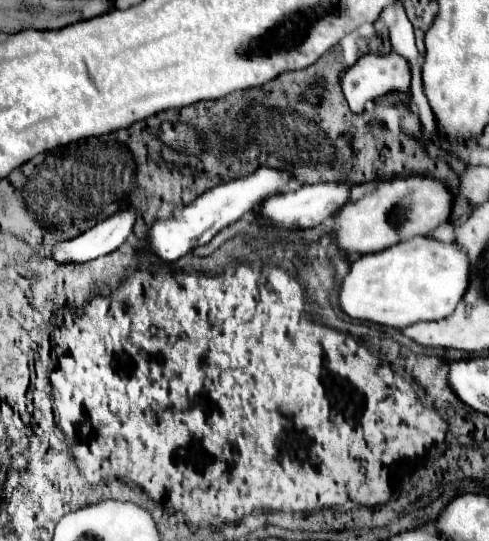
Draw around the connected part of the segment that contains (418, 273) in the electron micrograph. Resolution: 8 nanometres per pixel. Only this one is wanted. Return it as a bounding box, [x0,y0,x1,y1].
[338,237,468,329]

